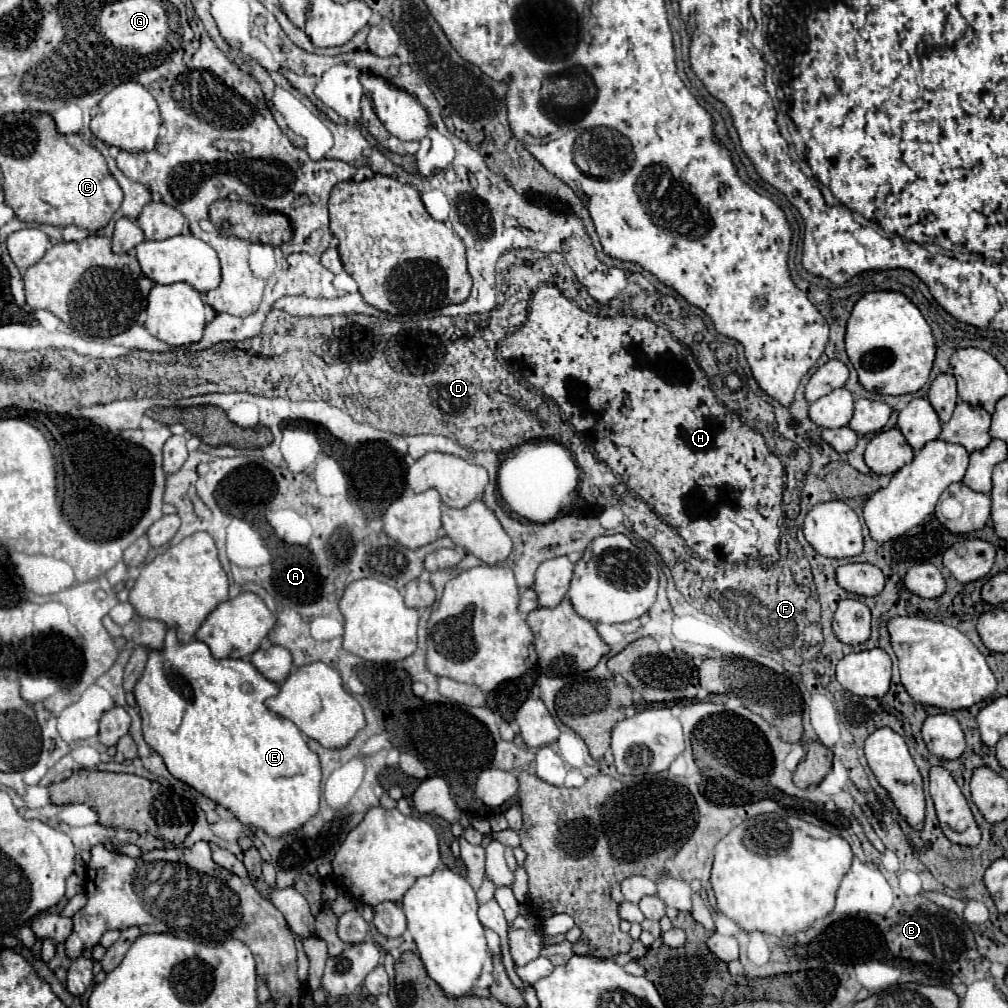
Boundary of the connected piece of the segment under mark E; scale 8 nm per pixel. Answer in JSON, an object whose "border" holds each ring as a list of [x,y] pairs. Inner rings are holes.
{"border":[[[168,629],[162,651],[148,655],[146,669],[134,691],[142,715],[144,739],[164,759],[176,779],[232,811],[244,827],[262,829],[272,837],[284,837],[318,813],[322,773],[318,755],[308,749],[300,729],[264,705],[266,697],[274,697],[276,693],[278,685],[258,673],[250,661],[214,659],[202,641],[180,643],[176,629]]]}

